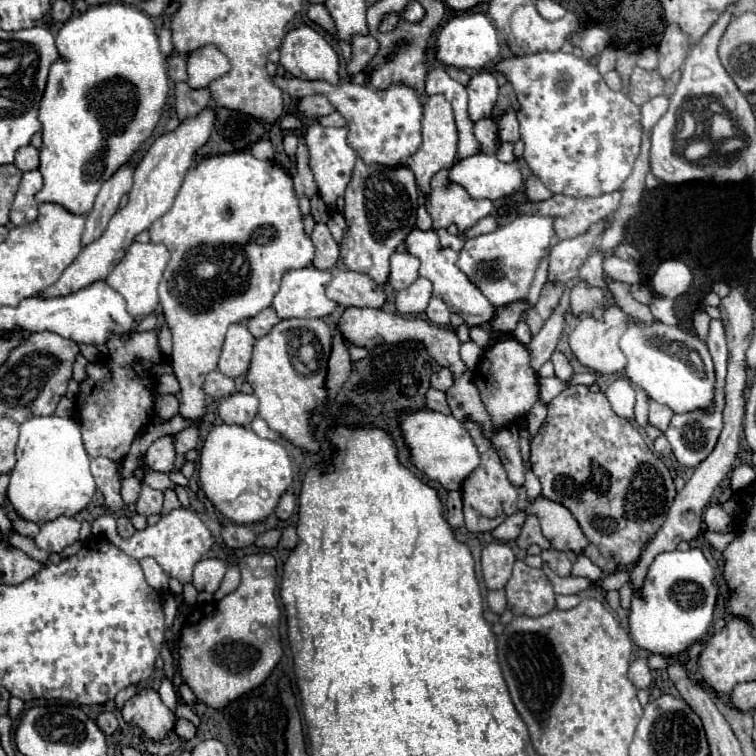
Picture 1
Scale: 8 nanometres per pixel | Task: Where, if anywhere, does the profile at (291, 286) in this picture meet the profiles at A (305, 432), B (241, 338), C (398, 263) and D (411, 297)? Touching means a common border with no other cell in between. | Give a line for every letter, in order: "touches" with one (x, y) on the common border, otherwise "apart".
A: touches (302, 317)
B: apart
C: apart
D: apart

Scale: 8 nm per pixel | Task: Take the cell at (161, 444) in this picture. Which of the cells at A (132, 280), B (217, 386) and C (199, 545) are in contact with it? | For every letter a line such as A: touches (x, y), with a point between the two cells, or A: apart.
A: apart
B: apart
C: apart

